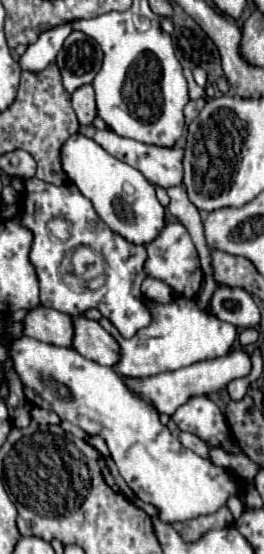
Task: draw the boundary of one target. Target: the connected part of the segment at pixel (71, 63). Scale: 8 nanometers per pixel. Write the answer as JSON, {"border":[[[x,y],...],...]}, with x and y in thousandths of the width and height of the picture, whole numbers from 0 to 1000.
{"border":[[[273,56],[220,92],[212,117],[235,132],[242,161],[258,168],[280,168],[295,157],[348,150],[348,143],[379,128],[386,88],[326,60]]]}

